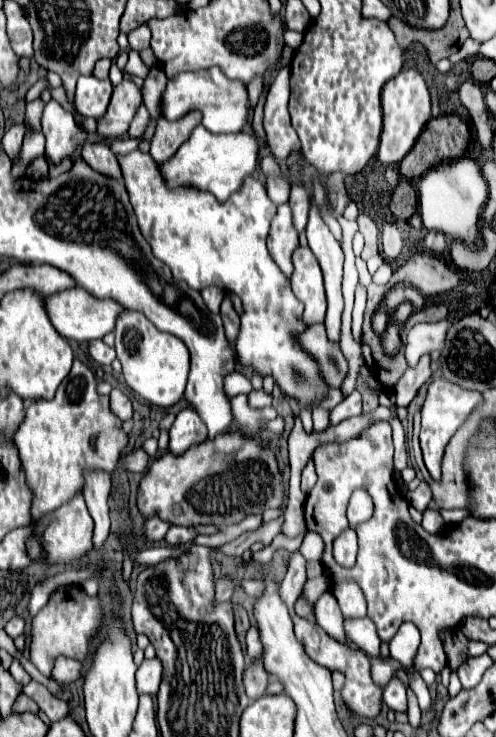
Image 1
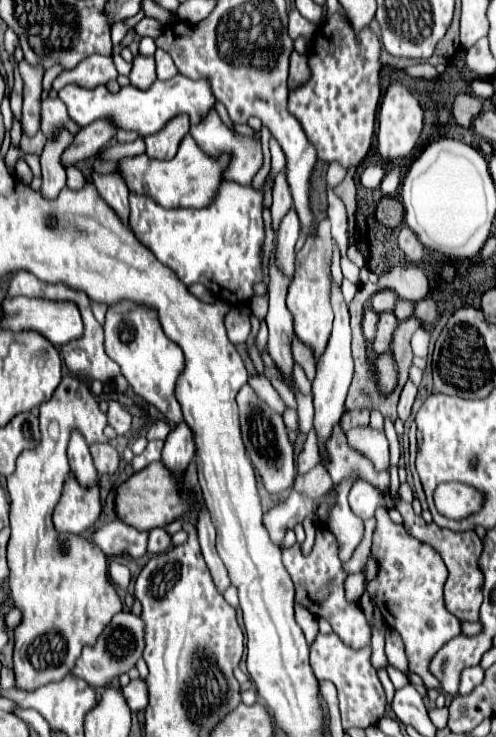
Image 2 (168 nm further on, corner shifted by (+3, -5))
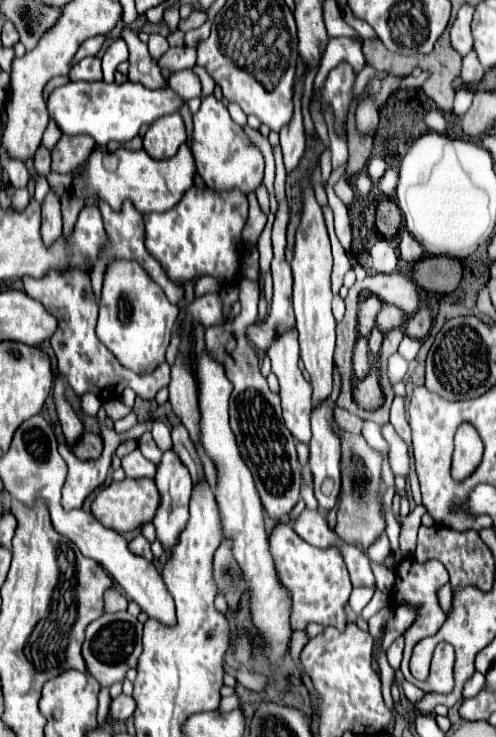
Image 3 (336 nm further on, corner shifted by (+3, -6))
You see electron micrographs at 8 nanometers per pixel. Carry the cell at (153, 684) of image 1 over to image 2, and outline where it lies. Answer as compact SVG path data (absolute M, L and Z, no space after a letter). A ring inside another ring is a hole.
M136 679L136 681L128 683L122 689L122 695L124 695L124 699L126 699L132 713L142 711L146 707L146 683L142 679Z

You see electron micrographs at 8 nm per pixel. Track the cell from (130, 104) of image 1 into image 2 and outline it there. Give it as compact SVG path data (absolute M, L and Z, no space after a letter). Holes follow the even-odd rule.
M94 121L92 125L82 127L74 135L74 141L62 153L62 165L68 167L68 165L76 165L78 161L94 157L110 143L114 133L116 131L110 125L110 121Z

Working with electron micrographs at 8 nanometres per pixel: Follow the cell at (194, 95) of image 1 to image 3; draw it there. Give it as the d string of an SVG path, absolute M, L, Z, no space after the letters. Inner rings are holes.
M68 82L50 94L48 112L64 134L90 134L96 144L106 146L112 140L128 142L130 138L138 136L138 130L144 124L152 124L166 114L178 112L182 104L184 100L174 94L170 86L150 90L134 82Z

